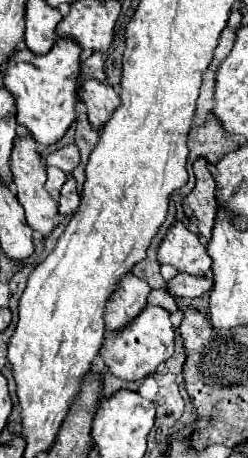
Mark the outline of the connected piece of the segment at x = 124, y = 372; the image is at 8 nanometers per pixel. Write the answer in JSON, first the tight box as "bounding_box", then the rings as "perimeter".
{"bounding_box":[99,306,173,380],"perimeter":[[[145,306],[137,318],[133,318],[123,330],[109,334],[103,340],[99,356],[107,364],[107,370],[121,380],[141,380],[157,370],[173,354],[173,324],[169,312],[159,306]]]}

